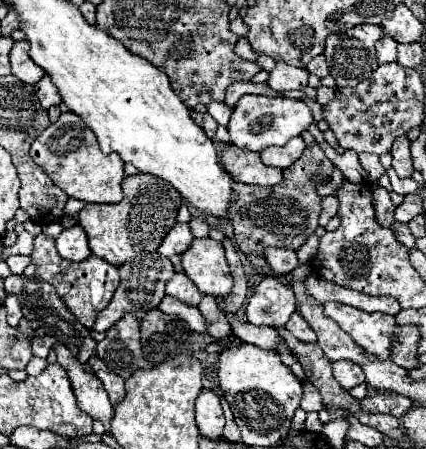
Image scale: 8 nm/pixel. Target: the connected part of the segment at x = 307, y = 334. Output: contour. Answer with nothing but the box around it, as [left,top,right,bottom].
[285,311,317,343]

